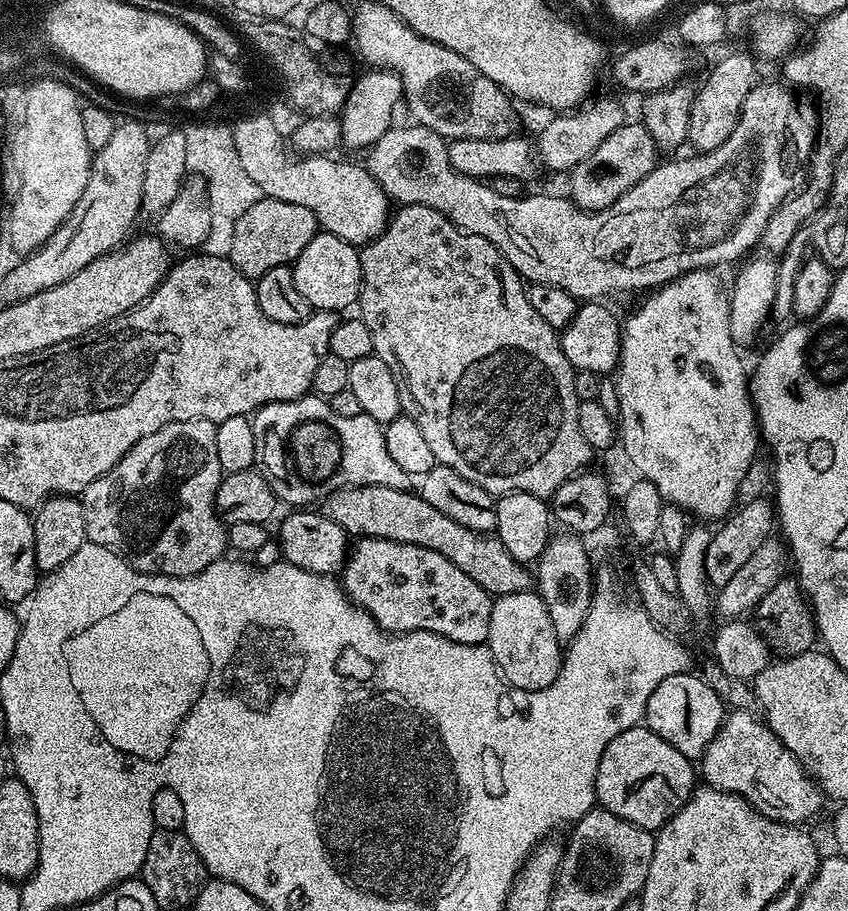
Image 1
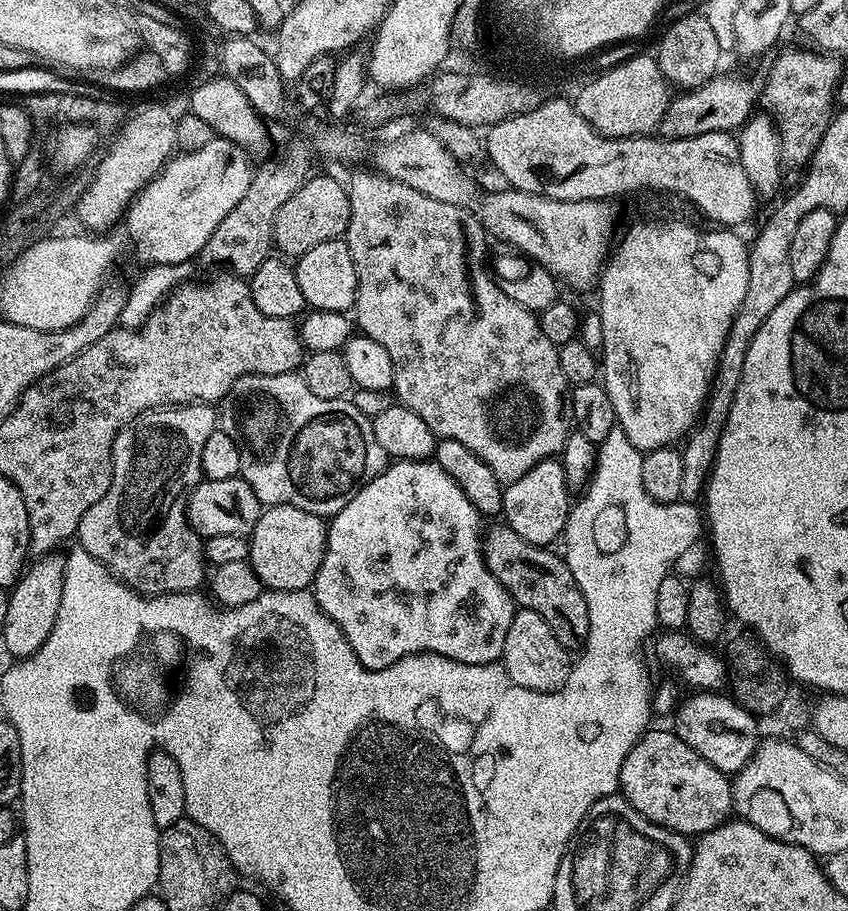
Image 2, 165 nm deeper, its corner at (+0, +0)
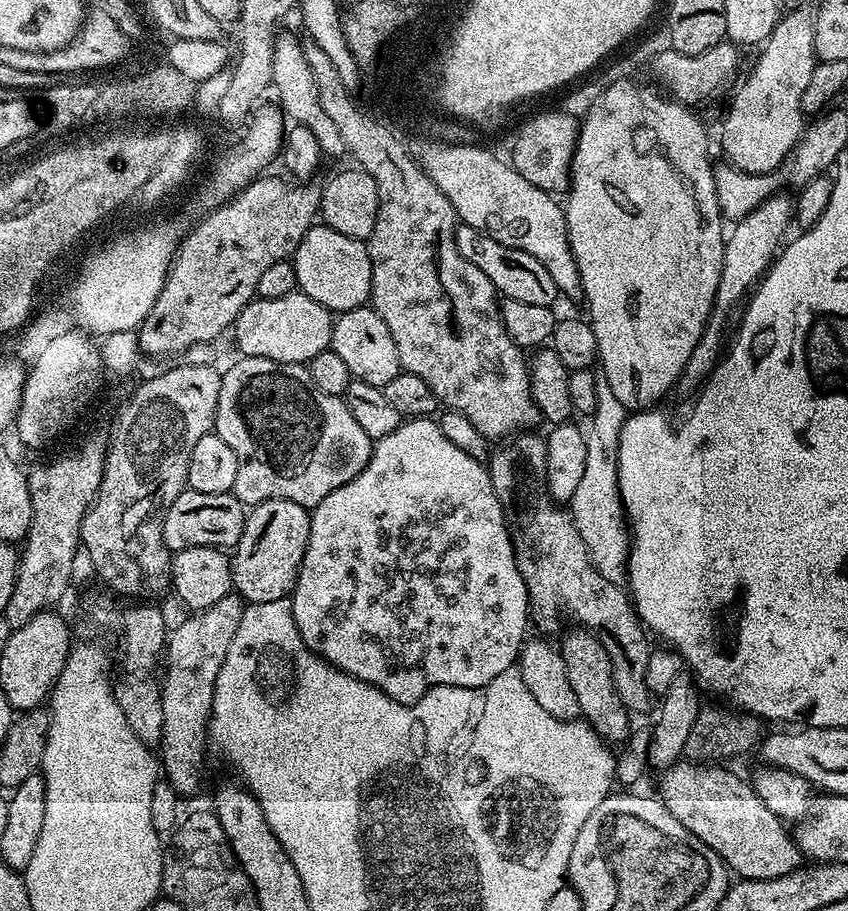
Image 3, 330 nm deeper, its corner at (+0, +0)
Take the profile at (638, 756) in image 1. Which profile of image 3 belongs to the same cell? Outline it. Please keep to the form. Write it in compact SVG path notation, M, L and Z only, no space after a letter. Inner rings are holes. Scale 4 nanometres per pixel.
M704 762L671 764L670 767L663 769L661 776L664 777L660 780L658 798L666 806L666 810L670 810L670 814L674 814L674 818L678 818L678 822L682 822L682 826L686 826L690 834L694 834L694 838L706 842L706 846L710 846L714 854L721 856L737 877L745 880L769 880L795 872L801 867L802 853L789 829L788 832L784 829L787 828L785 821L778 819L766 806L766 802L758 798L758 794L745 777L743 780L724 768L727 767L709 766Z

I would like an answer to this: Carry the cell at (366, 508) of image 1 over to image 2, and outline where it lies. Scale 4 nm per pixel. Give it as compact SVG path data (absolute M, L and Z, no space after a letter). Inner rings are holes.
M506 526L499 527L492 528L489 532L487 529L482 536L484 561L490 574L502 582L504 589L512 595L513 601L520 608L542 614L546 626L554 630L558 642L562 642L564 648L583 649L584 640L588 636L590 614L586 610L586 598L578 582L574 582L574 574L570 574L563 555L556 553L555 556L551 547L531 544L526 542L526 538L518 538L514 530Z

